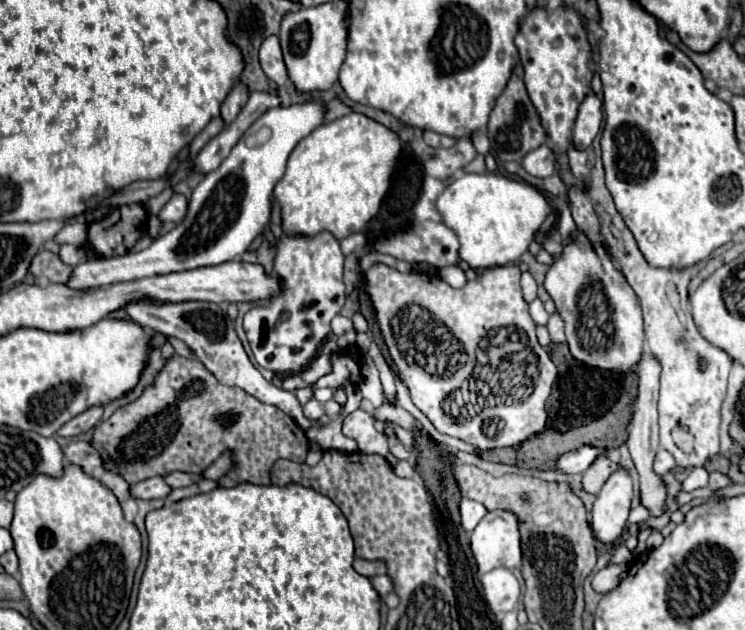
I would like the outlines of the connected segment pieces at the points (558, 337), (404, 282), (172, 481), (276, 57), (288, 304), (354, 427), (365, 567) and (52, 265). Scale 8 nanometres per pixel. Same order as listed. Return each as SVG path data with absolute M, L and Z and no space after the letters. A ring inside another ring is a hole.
M553 313L549 317L547 329L549 329L549 337L551 337L553 343L565 343L565 331L563 331L563 325L561 325L561 317L557 317L557 313Z
M375 263L367 271L367 293L371 295L381 333L385 337L395 365L400 370L401 380L409 387L415 407L419 407L421 413L425 413L425 417L433 423L433 427L439 433L457 437L465 443L479 447L481 451L519 445L527 441L531 435L543 431L543 427L547 425L546 402L551 393L551 385L557 379L557 367L549 359L547 351L537 343L535 323L529 317L529 305L523 299L519 277L521 271L517 265L489 267L479 271L479 279L467 281L467 285L461 289L453 289L437 275L429 275L425 271L401 273L383 263ZM423 367L435 367L435 375Z
M171 473L171 475L165 475L165 481L169 481L169 485L175 489L175 487L187 487L187 485L193 485L193 483L199 483L203 477L197 475L197 473Z
M267 37L259 49L259 63L267 79L275 81L277 85L285 85L287 81L287 69L281 57L281 47L277 37Z
M323 231L315 237L281 237L275 253L273 263L273 277L279 281L279 293L265 301L265 305L253 305L249 313L243 317L243 329L249 341L249 347L253 351L255 361L263 367L273 371L275 375L293 375L309 367L309 363L319 355L319 347L327 341L331 333L331 319L343 309L347 291L343 283L343 271L345 271L345 257L339 249L339 241Z
M363 411L347 415L341 431L345 437L351 437L357 441L361 453L369 455L369 417L365 417Z
M355 559L353 561L353 569L363 575L363 577L375 577L375 575L385 575L387 569L385 569L385 563L381 561L361 561L361 559Z
M49 251L37 253L33 265L29 267L35 277L45 277L51 283L65 283L65 277L69 277L69 269L69 265L65 265L55 253Z

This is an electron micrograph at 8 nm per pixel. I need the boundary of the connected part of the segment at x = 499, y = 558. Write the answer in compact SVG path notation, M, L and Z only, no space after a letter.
M489 511L471 531L471 553L479 573L495 567L521 567L521 541L517 533L517 517L505 511Z

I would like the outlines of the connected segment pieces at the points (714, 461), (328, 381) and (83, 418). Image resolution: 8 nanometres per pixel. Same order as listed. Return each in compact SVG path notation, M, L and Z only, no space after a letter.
M715 455L715 457L711 457L703 467L711 473L711 471L719 471L719 473L727 473L729 471L729 459L727 457L723 457L723 455Z
M353 353L347 355L337 355L331 359L333 371L317 381L315 387L339 387L343 383L357 383L361 381L361 371L359 363L355 361Z
M93 405L87 411L75 415L71 421L67 421L57 431L57 435L61 435L61 437L73 437L73 435L85 433L85 431L91 431L97 425L97 421L101 421L101 417L103 417L103 405Z

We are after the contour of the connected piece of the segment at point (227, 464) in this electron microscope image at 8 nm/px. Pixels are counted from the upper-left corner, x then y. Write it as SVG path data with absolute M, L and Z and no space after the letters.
M227 451L227 453L223 453L207 471L203 471L203 475L205 475L207 479L217 481L217 479L221 479L231 467L233 467L233 455L231 455L231 451Z

